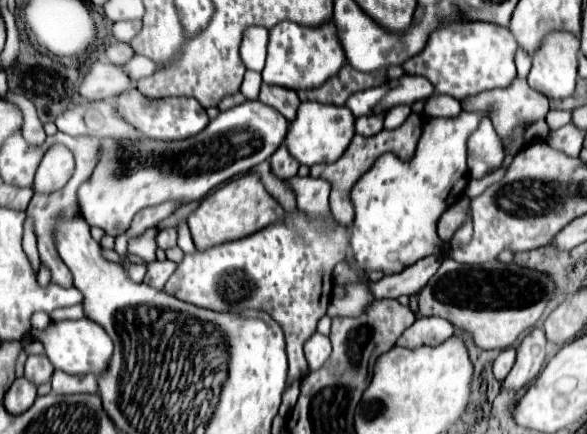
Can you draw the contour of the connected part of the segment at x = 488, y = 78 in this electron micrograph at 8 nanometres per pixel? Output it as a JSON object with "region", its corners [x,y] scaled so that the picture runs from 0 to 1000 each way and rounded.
{"region":[[[758,51],[731,78],[724,111],[687,143],[690,171],[724,175],[744,217],[765,217],[779,230],[792,221],[816,217],[836,203],[860,203],[881,175],[874,124],[881,97],[867,65],[836,55],[836,51]]]}

